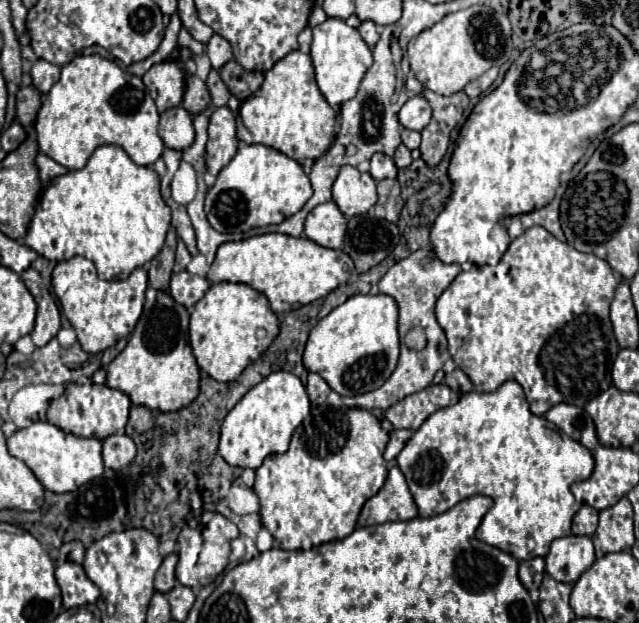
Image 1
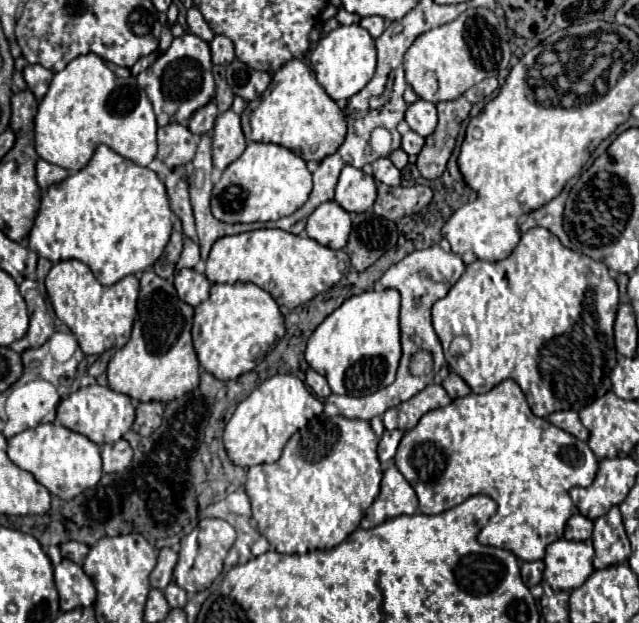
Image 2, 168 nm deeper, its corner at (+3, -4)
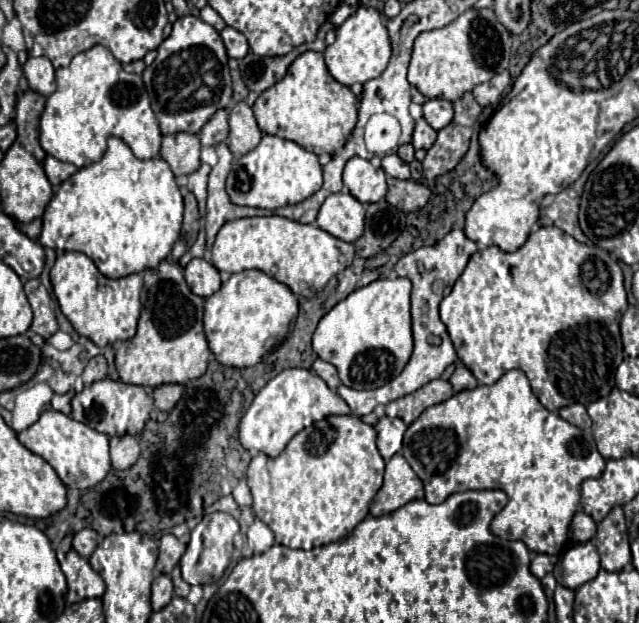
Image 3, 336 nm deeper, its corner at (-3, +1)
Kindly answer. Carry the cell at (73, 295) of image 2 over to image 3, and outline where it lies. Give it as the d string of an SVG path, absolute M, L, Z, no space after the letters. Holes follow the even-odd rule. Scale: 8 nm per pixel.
M64 252L56 258L56 264L50 270L50 280L62 314L70 320L78 334L90 338L96 346L108 346L118 340L124 342L136 334L136 324L142 308L140 274L130 274L112 280L100 274L86 254Z

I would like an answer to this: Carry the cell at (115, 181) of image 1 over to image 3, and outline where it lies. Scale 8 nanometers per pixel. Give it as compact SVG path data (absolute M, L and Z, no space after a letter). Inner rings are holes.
M112 136L108 138L108 150L104 152L102 160L80 168L76 174L72 174L72 178L62 182L60 190L46 206L40 242L58 254L66 250L84 252L94 260L104 276L122 278L134 272L156 268L162 260L166 260L180 236L182 212L184 200L170 166L162 158L138 160L120 138Z

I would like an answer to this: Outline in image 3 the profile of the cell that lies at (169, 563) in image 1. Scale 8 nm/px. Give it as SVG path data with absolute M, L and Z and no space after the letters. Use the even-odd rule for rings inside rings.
M164 534L160 538L160 556L156 562L156 572L158 574L170 574L172 568L180 562L186 546L172 534Z

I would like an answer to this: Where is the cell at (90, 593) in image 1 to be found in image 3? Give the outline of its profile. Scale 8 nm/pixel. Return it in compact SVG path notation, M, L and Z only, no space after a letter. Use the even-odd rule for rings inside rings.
M70 550L66 554L66 560L62 562L62 572L68 580L68 602L80 602L104 594L104 580L76 550Z

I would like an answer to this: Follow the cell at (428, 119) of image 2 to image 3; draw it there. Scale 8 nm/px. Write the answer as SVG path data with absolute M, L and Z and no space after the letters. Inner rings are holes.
M434 98L434 100L426 100L424 108L424 118L426 122L434 128L434 130L442 130L444 126L448 126L454 118L454 108L452 102L442 100L442 98Z

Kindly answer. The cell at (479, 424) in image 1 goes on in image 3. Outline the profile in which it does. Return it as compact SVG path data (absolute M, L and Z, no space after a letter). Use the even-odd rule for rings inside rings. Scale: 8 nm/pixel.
M510 370L506 372L496 384L492 386L476 386L476 390L462 390L458 394L454 394L452 398L436 404L436 406L430 406L428 410L424 410L424 414L420 414L420 418L416 418L416 422L412 422L404 434L404 446L402 446L402 456L408 460L408 464L412 466L412 470L418 474L418 478L424 482L424 490L426 490L426 502L430 504L440 504L444 502L450 494L454 492L464 492L464 490L504 490L508 494L508 504L504 506L504 510L500 514L494 516L490 528L492 528L492 534L504 538L504 540L522 540L528 550L532 552L542 552L542 554L560 554L566 546L568 546L568 528L570 528L570 522L572 522L572 516L578 512L578 504L580 504L580 486L586 478L594 478L594 476L600 476L604 472L604 466L606 466L606 460L600 456L598 448L596 448L596 442L590 434L590 430L580 430L578 426L572 426L570 422L562 420L556 412L550 412L546 410L540 400L534 396L530 384L528 384L528 378L522 370Z

